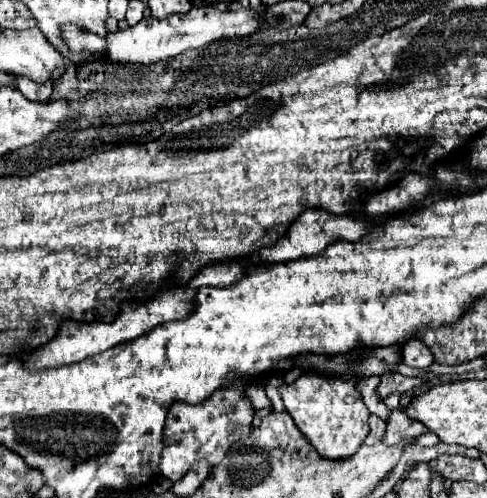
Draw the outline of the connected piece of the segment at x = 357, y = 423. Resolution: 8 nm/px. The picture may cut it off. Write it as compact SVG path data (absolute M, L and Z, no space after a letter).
M303 374L293 384L281 384L279 394L285 410L309 444L329 460L345 460L359 450L369 434L369 410L353 382L325 380L315 374Z

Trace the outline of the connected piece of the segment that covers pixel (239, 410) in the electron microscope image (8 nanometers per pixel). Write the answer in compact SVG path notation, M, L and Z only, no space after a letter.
M237 380L213 392L201 404L193 406L187 402L173 402L169 406L163 428L163 452L159 462L159 472L165 478L169 478L171 482L181 480L187 474L187 470L199 460L205 460L211 466L219 464L233 444L237 444L239 440L253 432L251 422L257 410L245 396L245 390L247 390L245 380Z

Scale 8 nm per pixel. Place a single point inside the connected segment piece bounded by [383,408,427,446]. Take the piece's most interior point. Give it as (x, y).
(400, 430)

